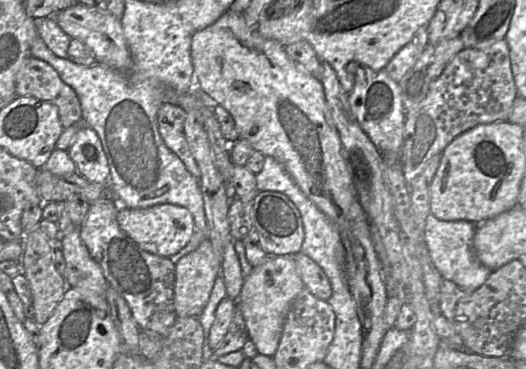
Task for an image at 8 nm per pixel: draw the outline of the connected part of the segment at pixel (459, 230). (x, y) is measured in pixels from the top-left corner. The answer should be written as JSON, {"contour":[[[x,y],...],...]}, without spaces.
{"contour":[[[432,213],[425,224],[425,242],[435,267],[443,279],[454,282],[465,292],[479,289],[493,272],[478,261],[473,251],[473,238],[478,225],[468,221],[443,221]]]}

